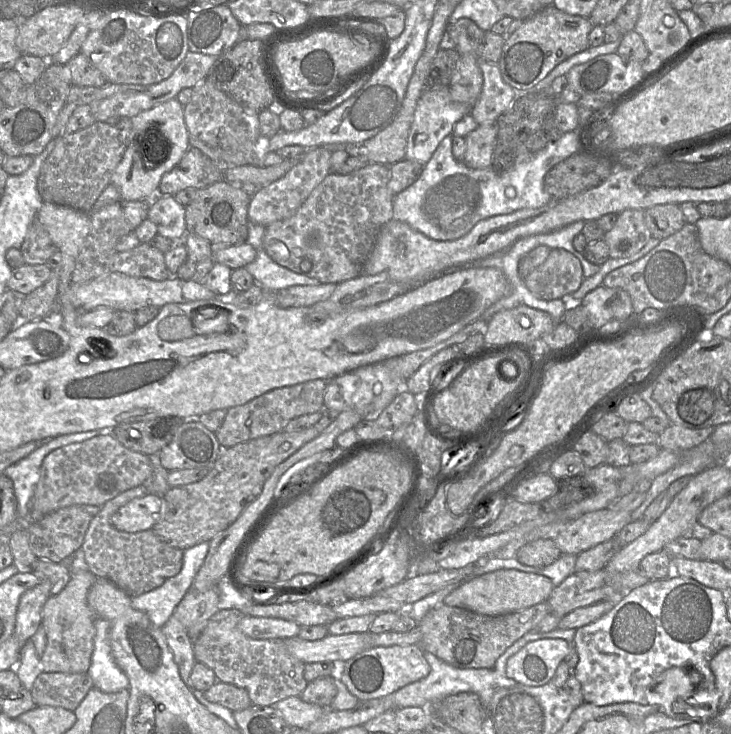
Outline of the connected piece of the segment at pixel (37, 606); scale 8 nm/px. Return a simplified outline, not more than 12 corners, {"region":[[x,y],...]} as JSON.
{"region":[[50,581],[20,598],[14,637],[23,646],[41,624]]}

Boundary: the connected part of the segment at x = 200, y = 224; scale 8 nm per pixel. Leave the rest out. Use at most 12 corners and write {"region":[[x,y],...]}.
{"region":[[224,179],[196,190],[187,233],[247,242],[248,192]]}

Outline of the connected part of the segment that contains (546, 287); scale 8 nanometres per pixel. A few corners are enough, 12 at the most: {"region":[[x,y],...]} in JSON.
{"region":[[552,249],[524,278],[536,297],[554,300],[577,291],[579,259]]}

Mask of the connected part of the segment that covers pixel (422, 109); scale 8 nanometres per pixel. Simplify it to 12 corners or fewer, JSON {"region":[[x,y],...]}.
{"region":[[449,89],[425,91],[406,159],[426,165],[473,106]]}

